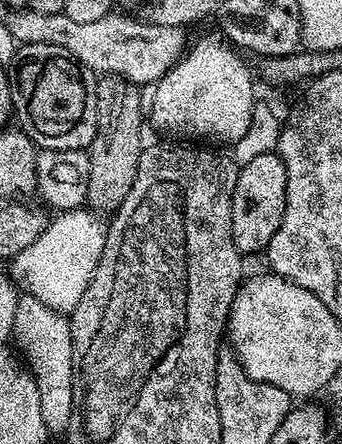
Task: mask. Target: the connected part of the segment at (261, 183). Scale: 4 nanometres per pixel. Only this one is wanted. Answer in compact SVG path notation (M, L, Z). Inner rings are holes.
M275 151L261 153L261 157L253 157L253 161L239 167L237 185L233 189L231 208L233 209L233 245L237 245L240 255L250 257L266 252L269 241L273 241L273 233L281 229L281 217L285 217L285 165L283 159Z

